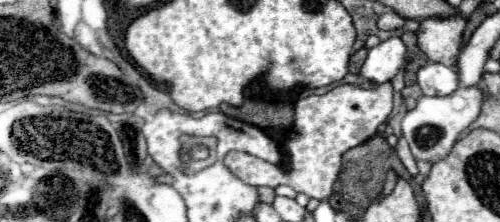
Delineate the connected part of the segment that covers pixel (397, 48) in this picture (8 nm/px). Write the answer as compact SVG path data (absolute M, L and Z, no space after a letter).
M391 36L369 50L367 60L361 68L361 76L377 84L389 82L403 68L405 54L407 54L407 48L403 40L397 36Z

